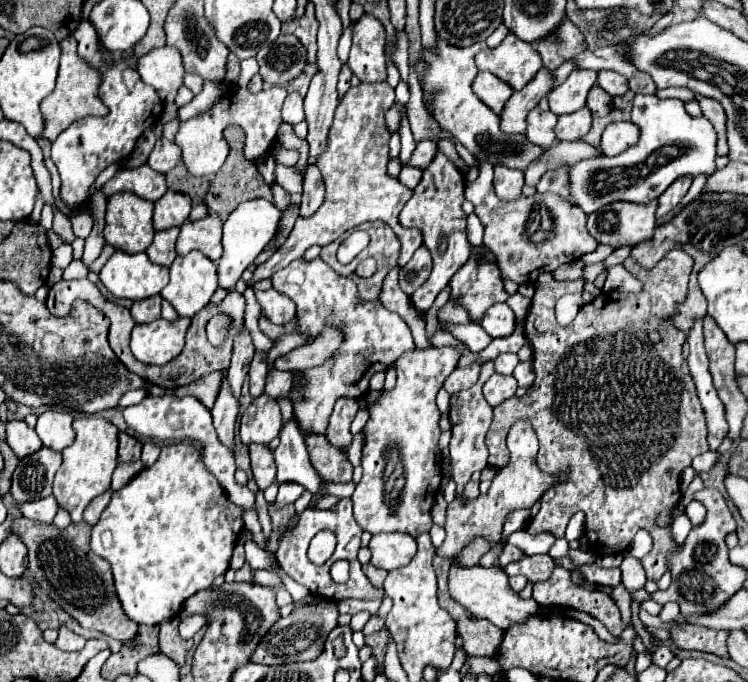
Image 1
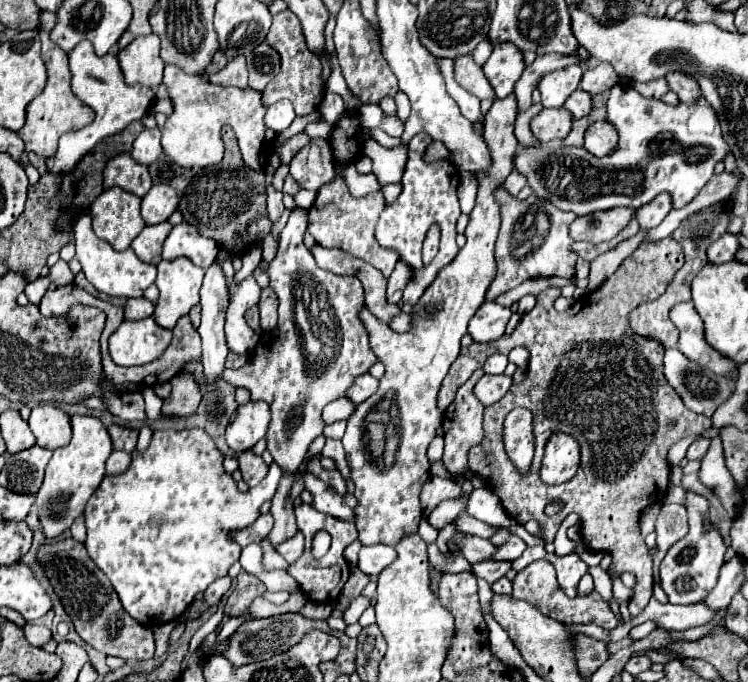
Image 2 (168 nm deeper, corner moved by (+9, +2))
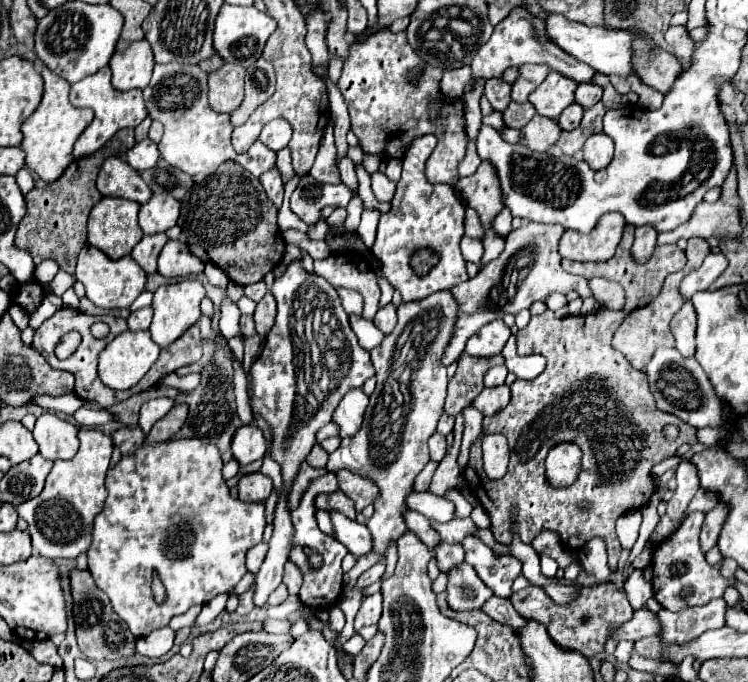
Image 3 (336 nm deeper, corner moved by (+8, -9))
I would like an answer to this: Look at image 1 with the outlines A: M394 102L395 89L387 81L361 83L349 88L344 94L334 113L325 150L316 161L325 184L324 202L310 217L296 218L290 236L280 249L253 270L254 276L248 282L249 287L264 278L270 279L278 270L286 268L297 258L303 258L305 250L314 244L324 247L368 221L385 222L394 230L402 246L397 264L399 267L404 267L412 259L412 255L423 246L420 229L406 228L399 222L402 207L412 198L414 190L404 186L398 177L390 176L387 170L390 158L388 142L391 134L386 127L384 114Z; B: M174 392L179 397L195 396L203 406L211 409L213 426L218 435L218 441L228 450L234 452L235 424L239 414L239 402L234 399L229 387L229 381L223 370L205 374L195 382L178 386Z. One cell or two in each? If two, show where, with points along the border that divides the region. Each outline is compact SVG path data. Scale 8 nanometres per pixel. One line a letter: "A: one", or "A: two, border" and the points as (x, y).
A: one
B: two, border (224, 374), (218, 392), (211, 409)

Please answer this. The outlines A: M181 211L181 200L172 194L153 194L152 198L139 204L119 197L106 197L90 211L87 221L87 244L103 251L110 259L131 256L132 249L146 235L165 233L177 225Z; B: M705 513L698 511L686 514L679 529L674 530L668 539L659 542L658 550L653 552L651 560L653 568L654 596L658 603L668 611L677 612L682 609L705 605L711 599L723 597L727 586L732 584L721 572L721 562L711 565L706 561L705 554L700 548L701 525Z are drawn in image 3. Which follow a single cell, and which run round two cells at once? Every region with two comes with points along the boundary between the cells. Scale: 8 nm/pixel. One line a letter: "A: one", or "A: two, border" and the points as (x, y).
A: two, border (141, 204), (138, 211), (138, 224), (145, 235)
B: one

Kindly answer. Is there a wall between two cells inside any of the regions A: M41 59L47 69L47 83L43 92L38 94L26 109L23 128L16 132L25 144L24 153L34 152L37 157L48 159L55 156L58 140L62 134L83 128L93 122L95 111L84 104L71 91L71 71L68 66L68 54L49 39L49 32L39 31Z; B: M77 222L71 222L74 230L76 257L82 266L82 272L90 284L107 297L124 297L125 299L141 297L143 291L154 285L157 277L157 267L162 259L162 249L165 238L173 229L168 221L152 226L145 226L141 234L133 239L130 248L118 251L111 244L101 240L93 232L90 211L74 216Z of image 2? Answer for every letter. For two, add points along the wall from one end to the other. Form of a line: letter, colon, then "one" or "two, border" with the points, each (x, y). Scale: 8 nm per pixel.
A: one
B: two, border (130, 246), (139, 258), (155, 265)

